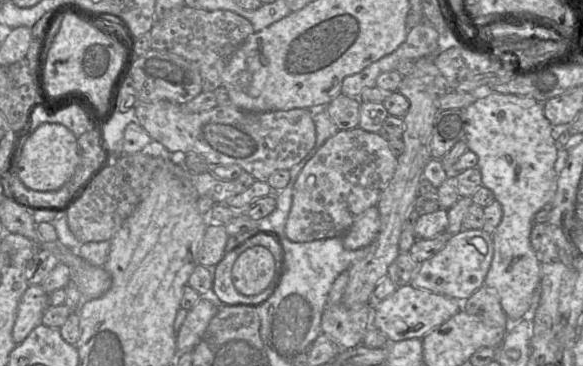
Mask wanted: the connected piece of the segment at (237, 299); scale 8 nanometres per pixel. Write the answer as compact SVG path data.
M246 243L235 247L224 256L221 264L214 270L213 286L209 296L218 302L218 305L251 305L256 307L264 302L276 288L280 277L275 277L269 287L258 295L245 296L236 290L232 282L232 268L238 256L247 249L249 248Z

